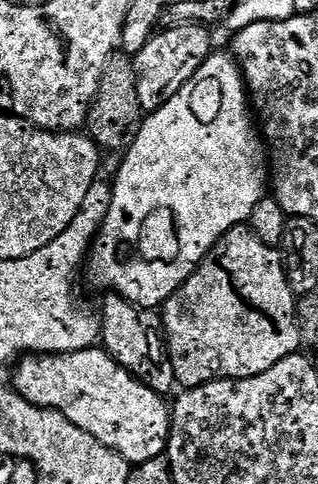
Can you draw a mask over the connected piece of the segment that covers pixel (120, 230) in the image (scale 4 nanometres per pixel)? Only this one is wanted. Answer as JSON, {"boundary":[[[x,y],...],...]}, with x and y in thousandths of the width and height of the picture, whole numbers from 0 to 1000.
{"boundary":[[[679,105],[638,126],[619,153],[607,153],[607,161],[594,161],[594,169],[582,169],[582,178],[569,178],[569,186],[557,186],[557,194],[544,194],[544,202],[531,211],[519,211],[519,219],[506,219],[453,246],[425,281],[425,291],[412,295],[409,306],[396,308],[393,320],[384,324],[390,331],[387,341],[374,347],[374,366],[355,372],[349,419],[336,426],[336,446],[321,455],[318,469],[292,496],[299,523],[286,529],[286,554],[299,560],[302,574],[318,585],[340,587],[349,593],[340,597],[358,599],[371,610],[399,614],[412,626],[453,636],[484,638],[531,618],[613,564],[613,552],[651,531],[664,510],[723,471],[774,465],[786,457],[796,426],[808,426],[808,417],[827,413],[846,388],[846,322],[833,312],[830,291],[796,254],[792,233],[783,229],[783,192],[770,180],[764,151],[736,114],[714,110],[711,116],[708,110],[686,107]]]}

